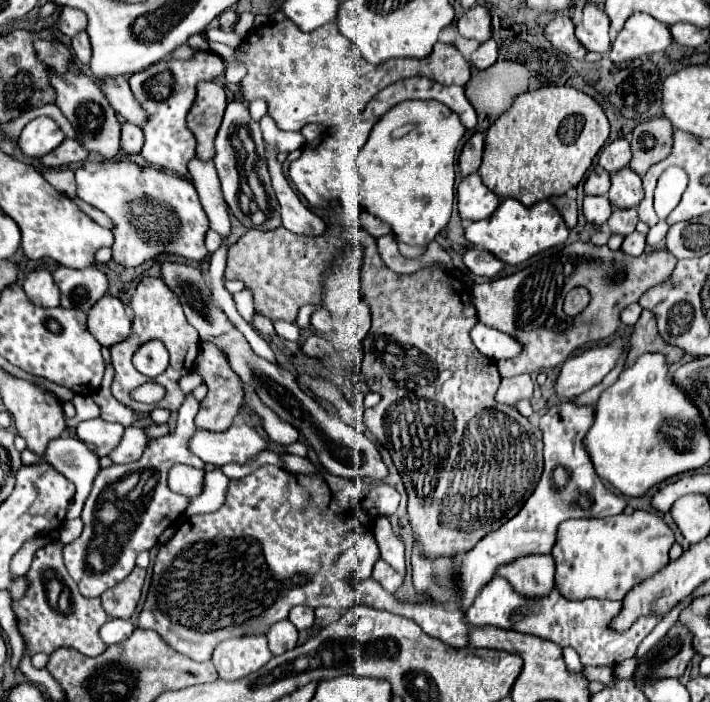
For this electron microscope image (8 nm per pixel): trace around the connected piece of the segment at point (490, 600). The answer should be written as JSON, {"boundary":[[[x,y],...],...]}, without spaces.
{"boundary":[[[495,576],[479,594],[477,600],[471,604],[469,612],[465,612],[465,618],[469,626],[473,628],[483,628],[483,626],[495,626],[503,630],[515,630],[515,632],[525,632],[533,636],[547,638],[559,646],[571,646],[583,666],[615,666],[623,662],[625,658],[631,658],[641,644],[641,640],[655,628],[657,618],[647,616],[639,618],[627,632],[613,632],[609,628],[609,622],[615,614],[619,614],[621,602],[611,602],[611,600],[567,600],[563,598],[555,588],[547,598],[523,598],[515,594],[515,590],[509,586],[507,580],[501,576]]]}

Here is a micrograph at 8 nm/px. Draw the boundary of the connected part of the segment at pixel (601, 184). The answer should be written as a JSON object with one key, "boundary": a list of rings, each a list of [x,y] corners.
{"boundary":[[[595,166],[595,168],[589,172],[589,176],[587,176],[585,184],[583,184],[585,194],[605,196],[605,194],[607,194],[607,190],[609,190],[609,176],[611,176],[611,174],[609,174],[609,172],[605,172],[605,168]]]}

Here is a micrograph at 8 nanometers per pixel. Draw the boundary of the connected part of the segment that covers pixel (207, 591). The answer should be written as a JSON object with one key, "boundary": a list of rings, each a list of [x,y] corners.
{"boundary":[[[266,464],[261,466],[255,472],[251,473],[241,480],[231,480],[231,486],[227,490],[227,500],[225,504],[213,512],[213,514],[199,514],[193,516],[189,520],[185,520],[179,530],[175,532],[175,536],[163,544],[159,548],[159,554],[155,558],[155,566],[153,566],[153,578],[151,578],[151,586],[149,586],[149,594],[147,600],[143,604],[143,610],[139,614],[139,628],[145,630],[155,630],[173,650],[177,650],[179,654],[195,660],[195,662],[207,662],[211,660],[213,648],[225,640],[225,638],[233,638],[233,636],[251,636],[251,634],[267,634],[269,628],[275,622],[281,622],[287,618],[289,610],[293,608],[293,604],[307,604],[311,608],[317,606],[339,606],[337,598],[329,598],[331,594],[331,586],[327,584],[327,576],[329,570],[333,568],[333,560],[343,552],[343,544],[345,544],[345,534],[351,532],[351,528],[347,526],[347,518],[355,512],[355,510],[365,510],[365,532],[371,530],[371,524],[377,516],[391,516],[395,514],[397,506],[399,506],[399,494],[391,484],[377,484],[373,480],[345,480],[339,478],[335,474],[329,474],[321,464],[313,464],[315,466],[315,474],[293,474],[287,472],[283,468],[275,465]]]}

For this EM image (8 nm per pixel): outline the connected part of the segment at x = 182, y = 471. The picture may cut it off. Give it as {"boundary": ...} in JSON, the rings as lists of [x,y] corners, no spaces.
{"boundary":[[[177,464],[169,470],[167,483],[177,494],[183,494],[183,496],[199,494],[203,486],[203,470]]]}

